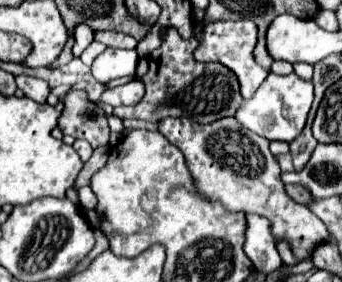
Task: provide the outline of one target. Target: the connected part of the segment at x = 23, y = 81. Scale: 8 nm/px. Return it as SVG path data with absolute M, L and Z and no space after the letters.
M17 76L17 88L23 90L23 94L39 104L47 102L47 96L49 96L49 86L43 82L43 80L37 80L37 78L31 78L31 76Z

